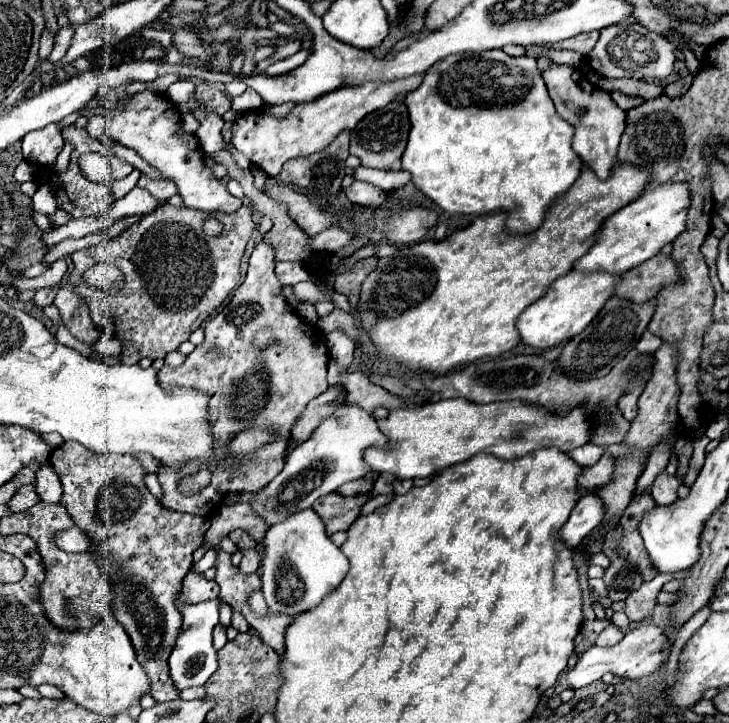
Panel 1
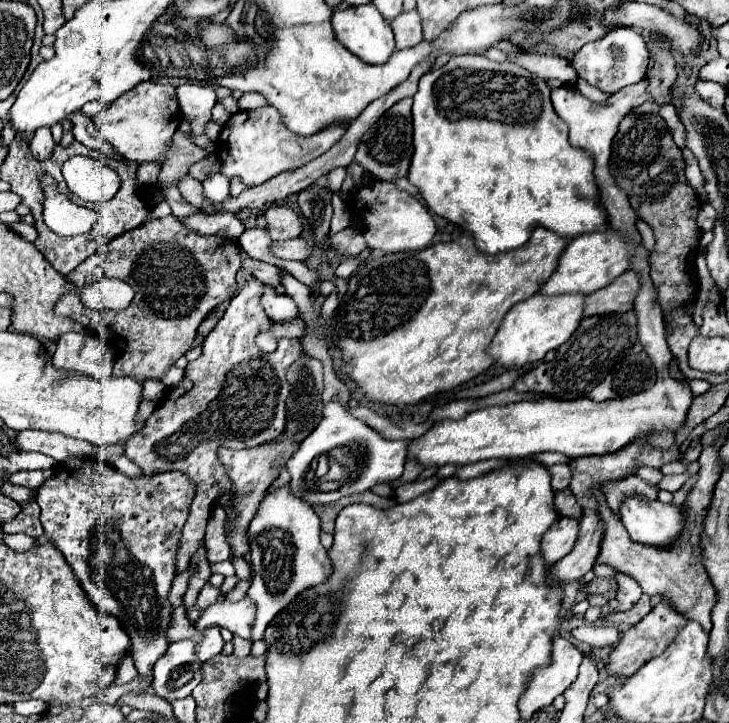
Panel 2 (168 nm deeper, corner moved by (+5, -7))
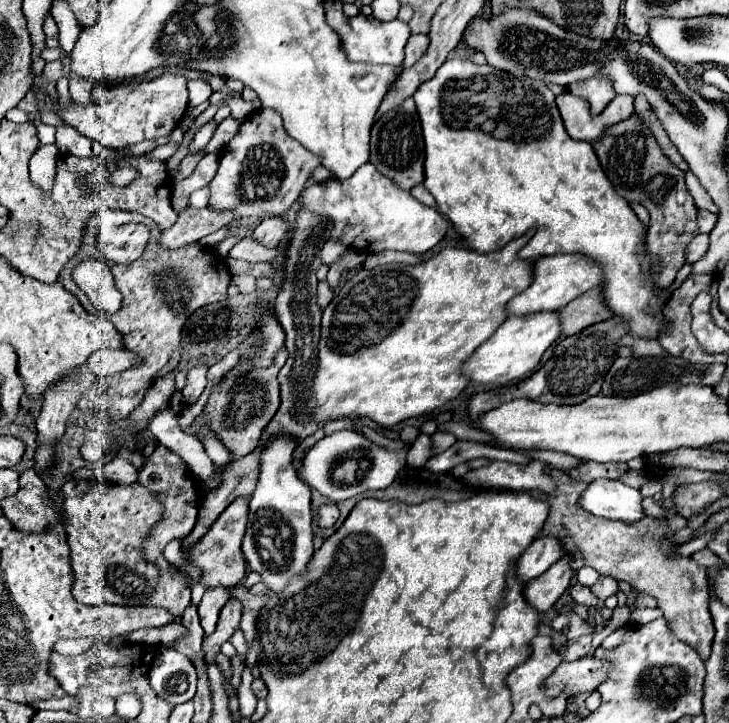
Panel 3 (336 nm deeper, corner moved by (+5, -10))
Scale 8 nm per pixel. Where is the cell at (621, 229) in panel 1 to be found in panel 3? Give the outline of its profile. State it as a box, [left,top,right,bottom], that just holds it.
[507,254,603,316]

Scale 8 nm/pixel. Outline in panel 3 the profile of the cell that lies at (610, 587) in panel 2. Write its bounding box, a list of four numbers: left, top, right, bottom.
[569,582,599,608]

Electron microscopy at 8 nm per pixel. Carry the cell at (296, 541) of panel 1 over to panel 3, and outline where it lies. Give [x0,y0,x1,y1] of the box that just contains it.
[227,436,313,664]

